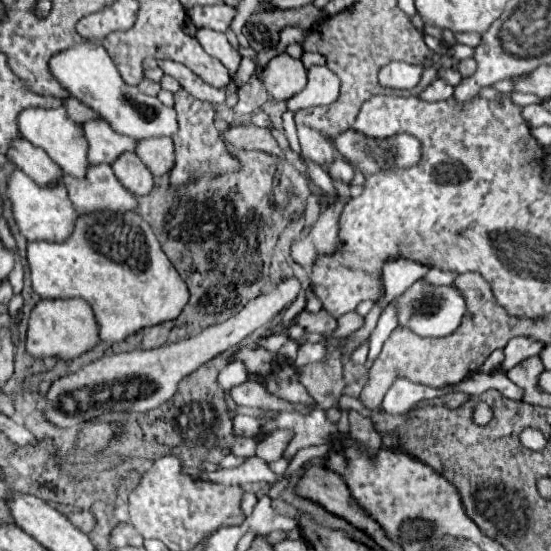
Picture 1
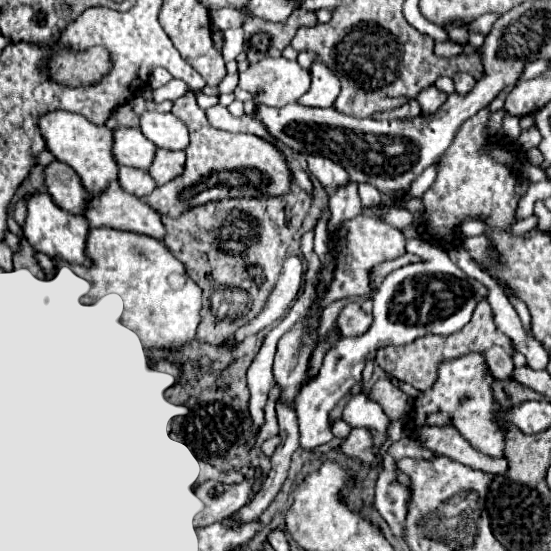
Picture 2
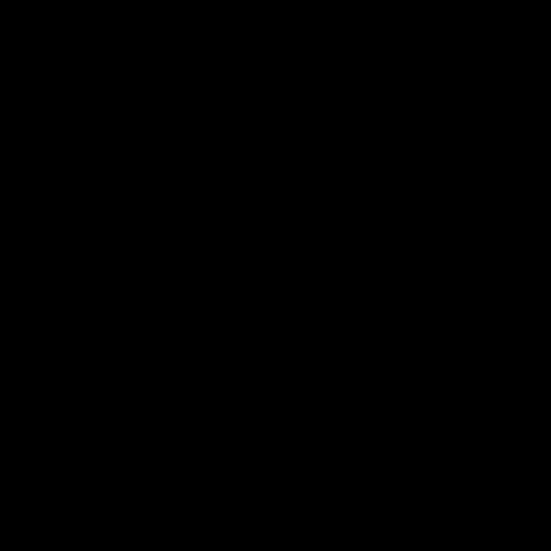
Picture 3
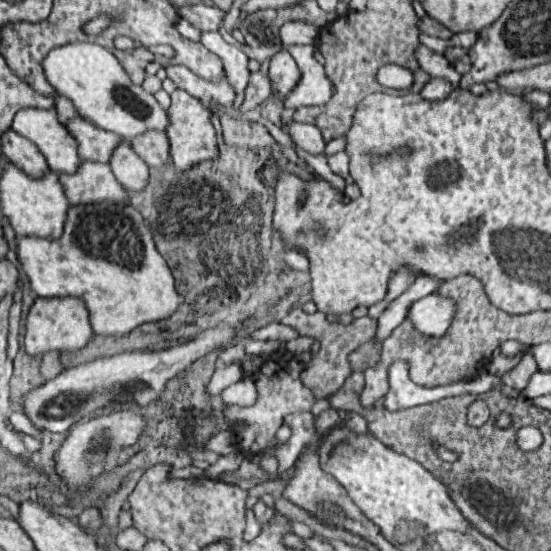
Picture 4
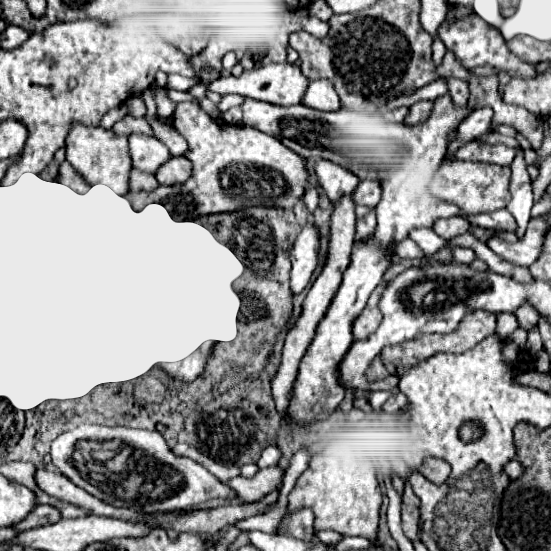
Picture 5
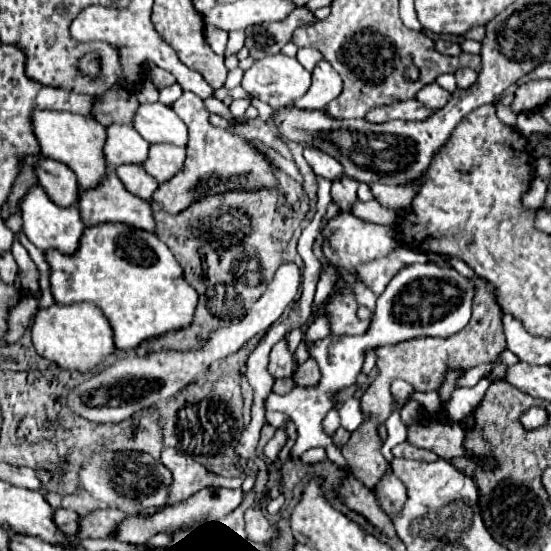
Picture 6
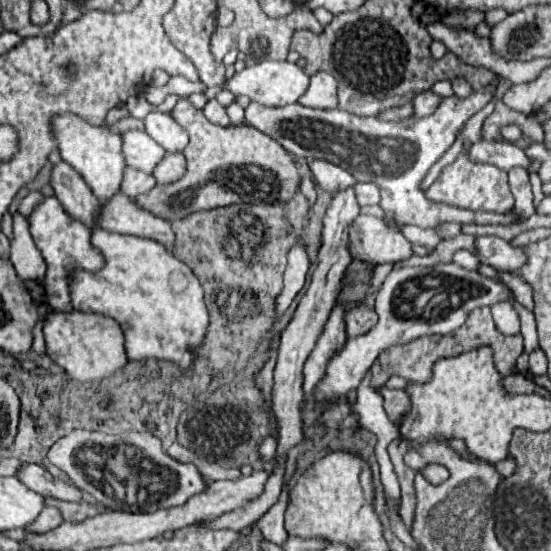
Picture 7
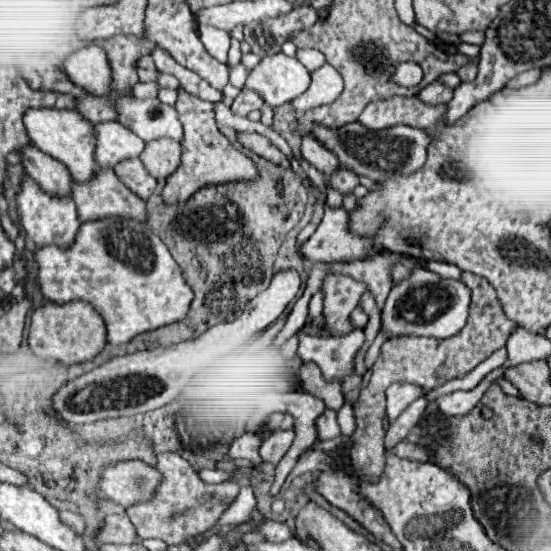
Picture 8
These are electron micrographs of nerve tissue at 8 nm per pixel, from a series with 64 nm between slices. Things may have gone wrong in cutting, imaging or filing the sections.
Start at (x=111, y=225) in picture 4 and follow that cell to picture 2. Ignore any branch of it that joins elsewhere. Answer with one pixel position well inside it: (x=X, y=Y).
(x=135, y=278)

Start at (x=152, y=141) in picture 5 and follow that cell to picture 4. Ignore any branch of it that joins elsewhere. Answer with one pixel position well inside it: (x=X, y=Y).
(x=94, y=145)

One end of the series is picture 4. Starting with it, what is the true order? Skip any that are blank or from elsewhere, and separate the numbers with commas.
4, 1, 8, 6, 2, 7, 5

